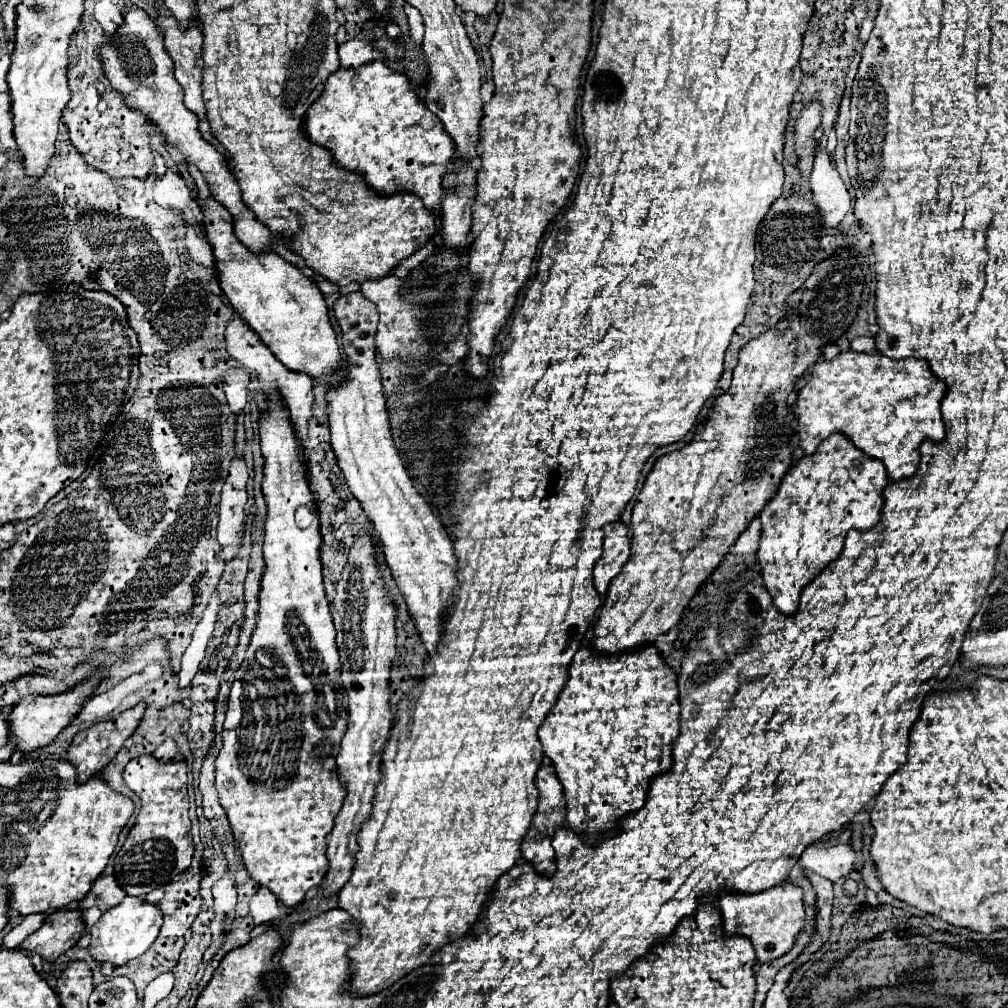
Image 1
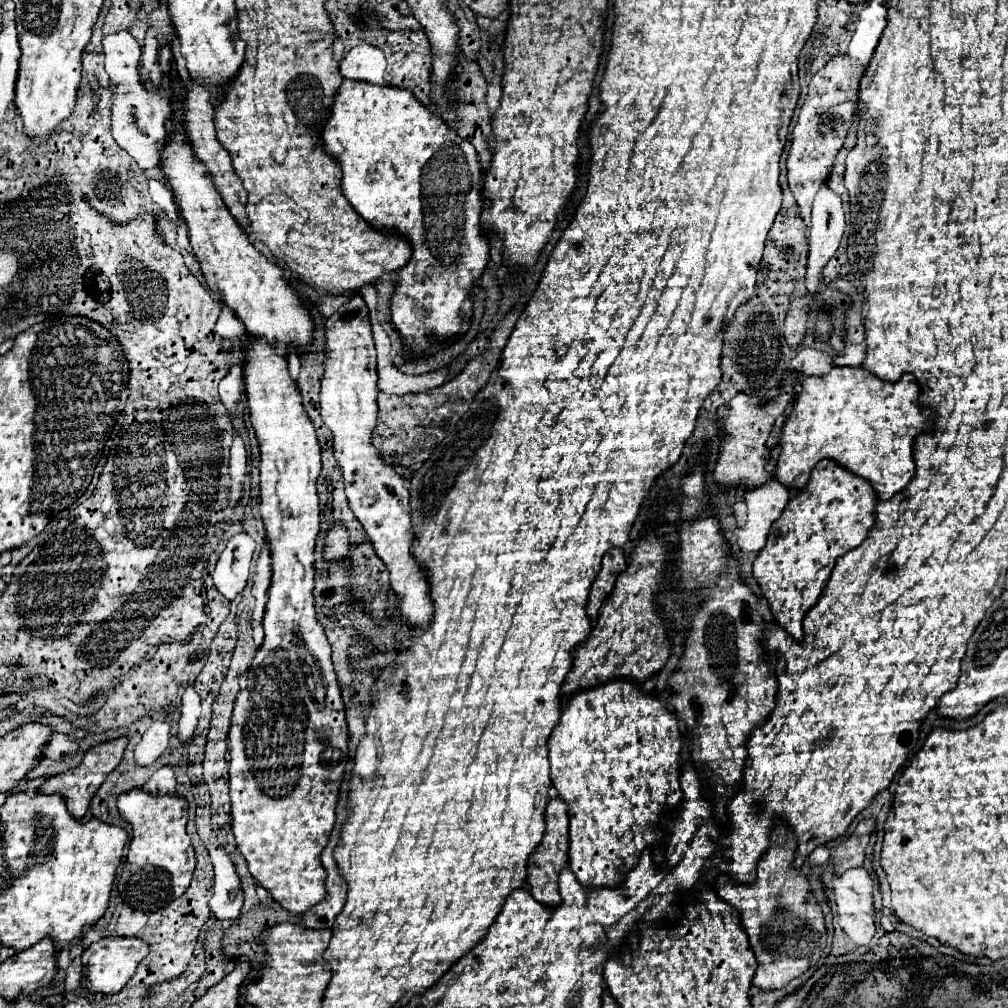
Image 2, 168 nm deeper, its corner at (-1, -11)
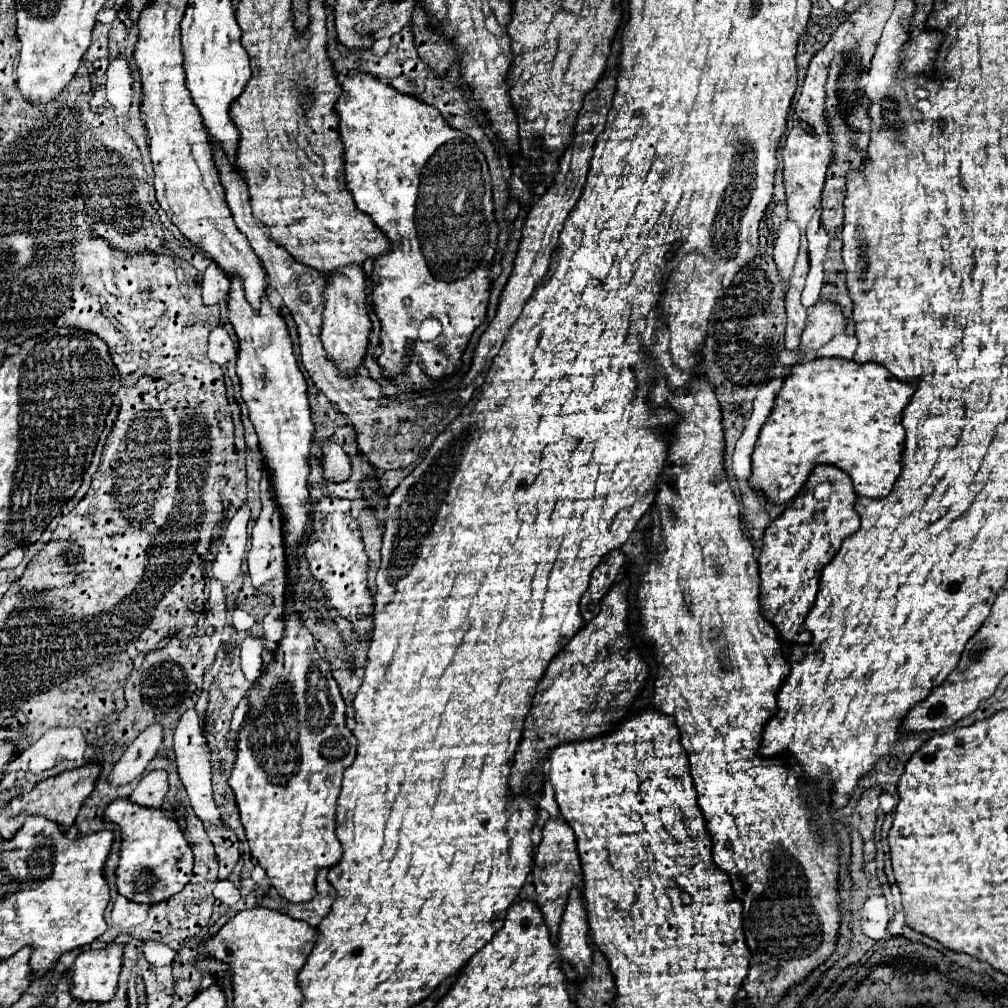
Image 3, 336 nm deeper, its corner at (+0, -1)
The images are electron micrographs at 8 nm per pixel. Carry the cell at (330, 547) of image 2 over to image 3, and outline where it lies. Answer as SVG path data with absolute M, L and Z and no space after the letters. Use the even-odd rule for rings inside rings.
M324 497L312 509L312 533L306 541L304 557L308 559L312 577L320 583L320 591L338 611L338 615L346 617L354 631L358 633L360 641L368 639L372 631L372 617L374 599L368 591L368 555L364 551L358 519L350 515L350 501L338 497Z

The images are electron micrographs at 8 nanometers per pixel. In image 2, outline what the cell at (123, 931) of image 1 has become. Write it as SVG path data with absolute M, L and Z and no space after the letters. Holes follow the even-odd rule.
M103 937L83 951L83 965L87 973L87 989L95 993L117 993L133 977L137 965L147 957L149 945L141 937Z

